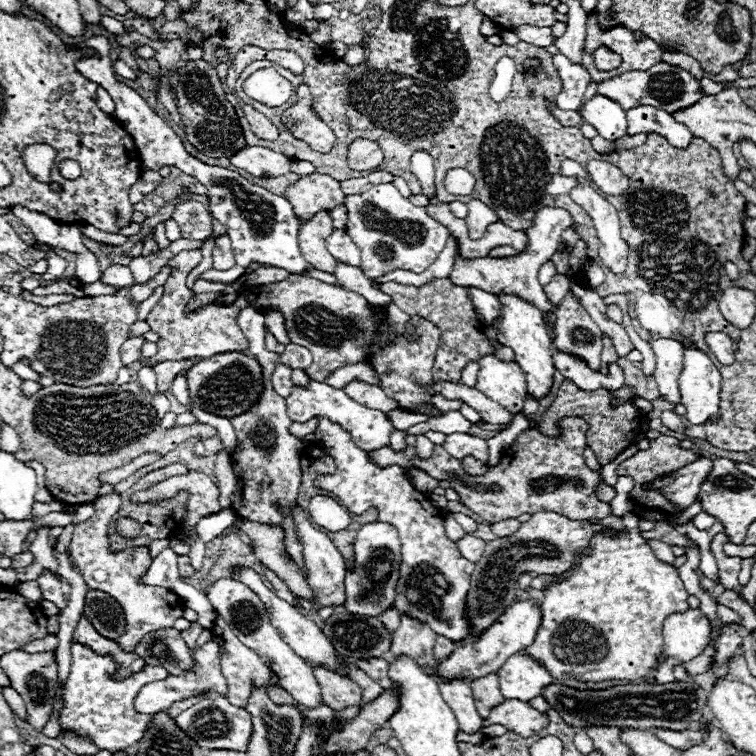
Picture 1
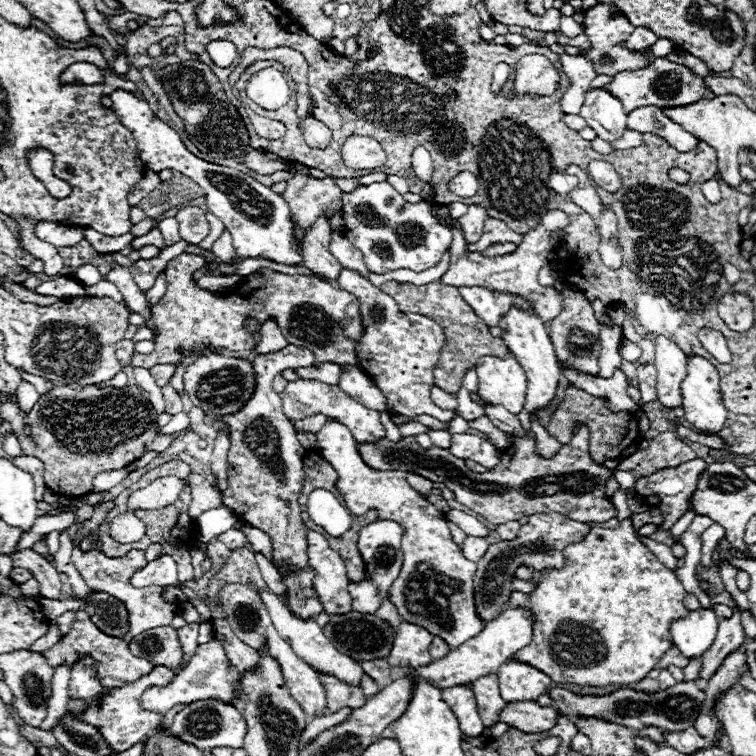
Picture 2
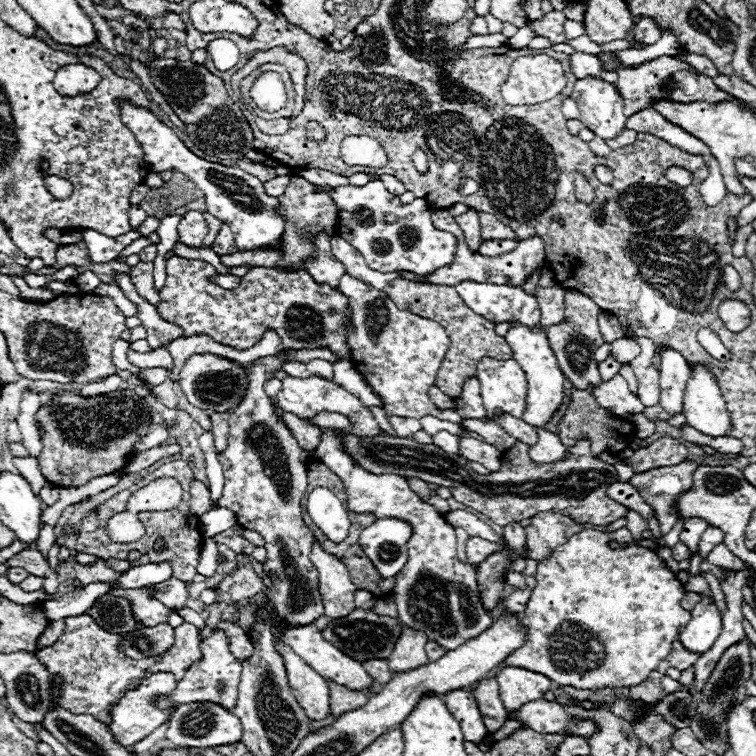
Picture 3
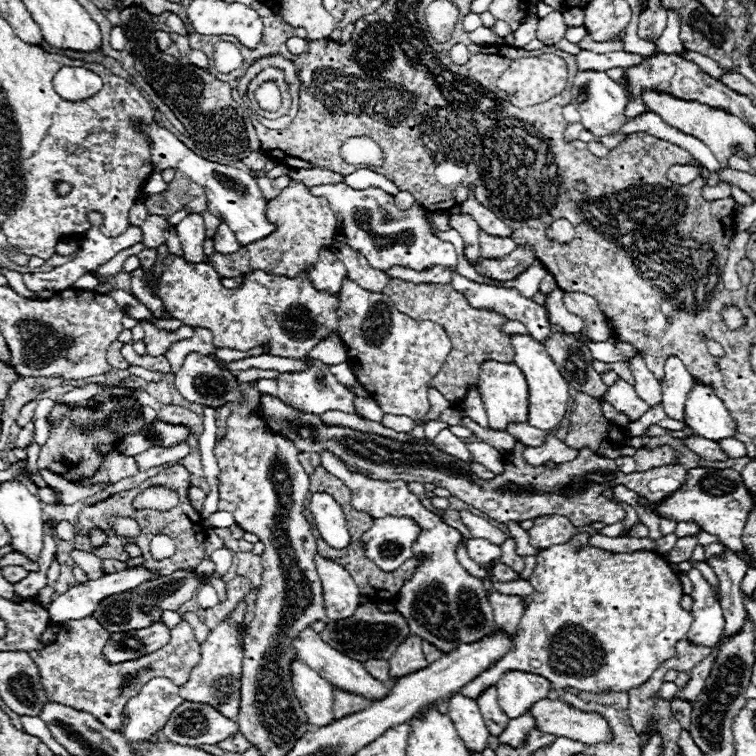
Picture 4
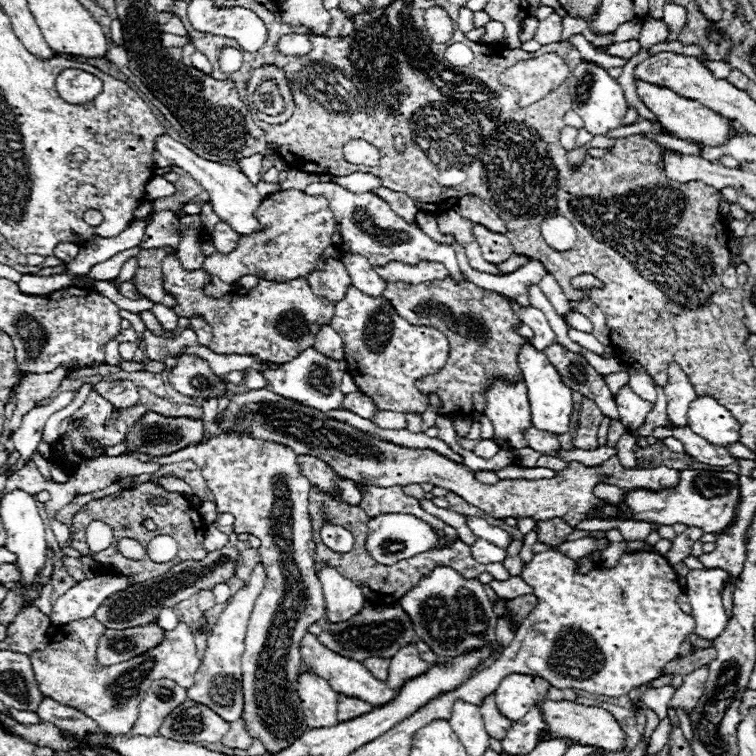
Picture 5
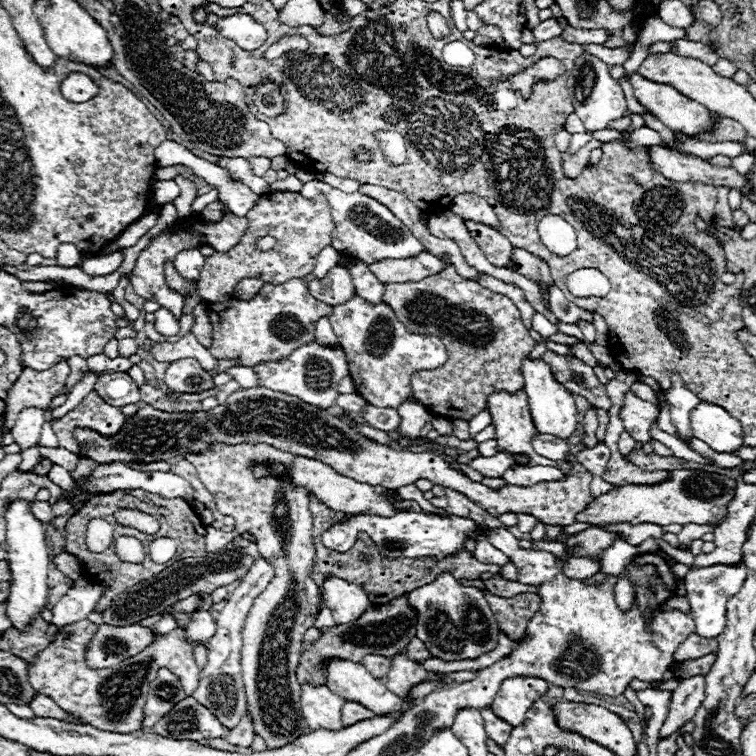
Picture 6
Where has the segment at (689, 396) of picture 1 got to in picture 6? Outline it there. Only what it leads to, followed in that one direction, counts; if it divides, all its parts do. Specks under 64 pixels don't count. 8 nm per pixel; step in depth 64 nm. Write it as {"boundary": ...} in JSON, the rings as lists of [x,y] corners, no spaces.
{"boundary":[[[700,402],[690,416],[692,434],[706,442],[714,452],[734,454],[744,446],[742,424],[732,418],[724,408]]]}

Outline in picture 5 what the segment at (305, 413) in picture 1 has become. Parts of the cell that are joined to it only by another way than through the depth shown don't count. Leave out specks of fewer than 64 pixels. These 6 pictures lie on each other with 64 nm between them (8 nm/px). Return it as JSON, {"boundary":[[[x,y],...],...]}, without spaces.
{"boundary":[[[308,348],[302,354],[298,354],[294,360],[284,362],[278,368],[264,368],[262,376],[268,380],[268,388],[274,394],[298,400],[300,404],[316,408],[320,412],[328,412],[328,410],[336,410],[342,406],[344,394],[340,392],[340,380],[348,372],[346,368],[348,368],[346,360],[332,360],[316,352],[314,348]]]}

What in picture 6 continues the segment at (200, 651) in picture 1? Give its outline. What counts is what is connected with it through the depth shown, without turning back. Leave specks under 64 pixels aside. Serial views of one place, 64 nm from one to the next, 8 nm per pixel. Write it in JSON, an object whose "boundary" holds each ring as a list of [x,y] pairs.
{"boundary":[[[258,558],[254,562],[254,566],[250,568],[250,572],[246,574],[246,578],[240,580],[238,588],[230,594],[230,598],[226,600],[226,606],[220,610],[220,614],[216,618],[216,634],[208,642],[208,664],[204,666],[204,670],[200,670],[200,684],[194,692],[194,698],[202,706],[208,706],[208,710],[212,710],[212,714],[216,714],[216,718],[220,718],[220,722],[224,722],[226,730],[232,730],[240,722],[240,718],[244,716],[244,710],[248,706],[244,684],[242,684],[242,668],[240,668],[244,620],[246,620],[248,610],[252,608],[254,598],[264,592],[264,588],[268,586],[268,582],[272,578],[274,578],[274,570],[272,570],[270,562],[266,562],[266,558]]]}

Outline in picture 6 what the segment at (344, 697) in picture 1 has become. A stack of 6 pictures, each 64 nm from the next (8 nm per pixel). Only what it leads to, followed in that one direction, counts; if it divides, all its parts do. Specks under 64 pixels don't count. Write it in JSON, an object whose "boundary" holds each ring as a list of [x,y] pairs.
{"boundary":[[[346,702],[342,706],[342,722],[346,726],[352,726],[352,722],[360,722],[360,718],[372,718],[372,714],[374,714],[372,710],[364,708],[358,702]]]}

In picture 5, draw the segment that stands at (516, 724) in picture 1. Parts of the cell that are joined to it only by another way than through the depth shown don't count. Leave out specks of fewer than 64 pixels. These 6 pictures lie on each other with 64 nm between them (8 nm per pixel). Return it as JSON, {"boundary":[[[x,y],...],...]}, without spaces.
{"boundary":[[[546,700],[546,702],[540,702],[540,708],[550,726],[550,732],[556,736],[568,736],[572,740],[578,740],[580,744],[598,746],[604,750],[622,750],[624,748],[626,734],[624,734],[622,726],[616,722],[616,718],[604,708],[584,706],[584,704],[576,704],[576,702],[568,702],[568,700],[560,700],[560,702]]]}

